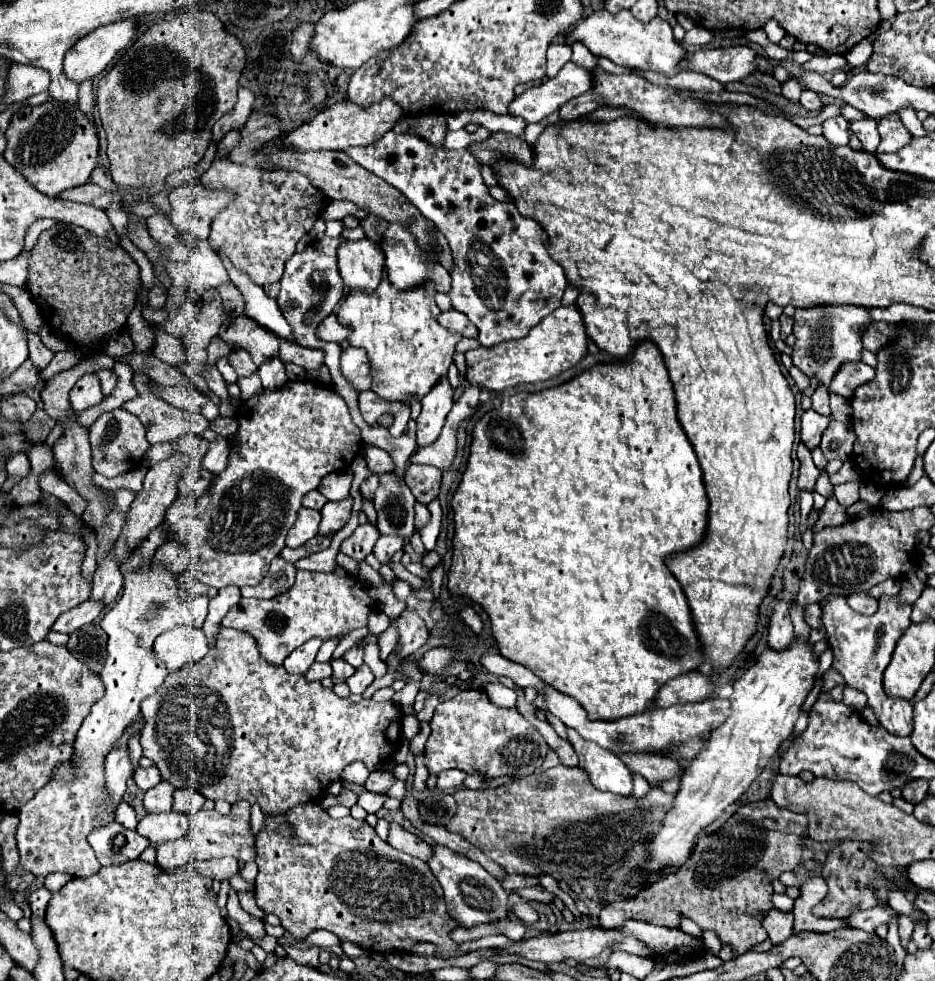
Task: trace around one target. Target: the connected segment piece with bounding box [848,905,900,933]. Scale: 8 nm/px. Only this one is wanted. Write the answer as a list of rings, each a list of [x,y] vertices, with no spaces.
[[[886,905],[886,907],[874,907],[874,909],[858,911],[858,915],[850,915],[848,923],[850,923],[850,927],[864,929],[864,931],[872,933],[880,925],[890,925],[892,917],[894,917],[894,921],[898,921],[900,913],[894,911],[890,905]]]

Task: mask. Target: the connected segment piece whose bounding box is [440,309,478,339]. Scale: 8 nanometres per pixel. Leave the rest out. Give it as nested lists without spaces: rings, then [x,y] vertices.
[[[456,309],[442,313],[442,315],[440,315],[440,325],[444,325],[446,329],[450,329],[450,331],[454,331],[454,333],[460,333],[462,337],[472,337],[472,339],[478,337],[476,325],[470,323],[470,319],[468,319],[464,313],[456,311]]]

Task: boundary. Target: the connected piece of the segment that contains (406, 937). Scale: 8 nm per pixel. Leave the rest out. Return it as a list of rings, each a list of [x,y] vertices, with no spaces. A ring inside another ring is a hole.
[[[300,803],[286,813],[264,815],[264,823],[266,827],[256,835],[258,877],[254,895],[258,907],[266,915],[278,915],[282,927],[290,935],[304,939],[316,929],[326,929],[336,933],[342,941],[356,943],[370,953],[410,951],[418,943],[432,943],[436,947],[436,957],[458,957],[460,945],[450,937],[450,931],[456,929],[458,923],[450,919],[442,887],[426,861],[390,847],[364,819],[354,819],[350,815],[332,819],[316,803]],[[282,825],[292,827],[292,835],[282,835]]]

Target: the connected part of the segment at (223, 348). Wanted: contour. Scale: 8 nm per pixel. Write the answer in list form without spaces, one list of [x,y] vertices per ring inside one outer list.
[[[212,339],[210,345],[208,345],[208,351],[210,351],[210,353],[208,353],[208,365],[214,365],[220,355],[226,355],[226,353],[230,351],[230,347],[228,347],[222,339],[218,339],[218,341]]]

